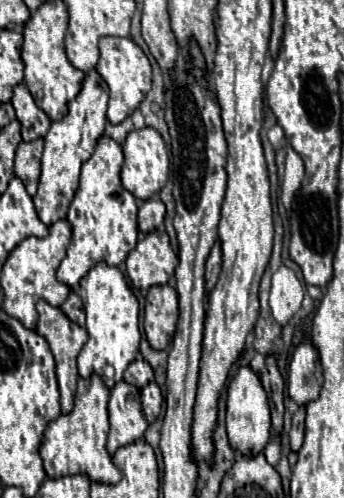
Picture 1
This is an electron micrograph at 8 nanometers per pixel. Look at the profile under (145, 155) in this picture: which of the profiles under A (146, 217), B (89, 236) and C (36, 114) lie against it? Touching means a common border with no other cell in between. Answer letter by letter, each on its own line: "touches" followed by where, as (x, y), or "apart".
A: touches (147, 199)
B: touches (120, 176)
C: apart

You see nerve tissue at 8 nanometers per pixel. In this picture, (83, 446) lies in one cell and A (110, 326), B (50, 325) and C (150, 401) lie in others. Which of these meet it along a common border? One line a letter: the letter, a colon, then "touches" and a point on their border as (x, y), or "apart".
A: touches (101, 379)
B: touches (73, 398)
C: apart

